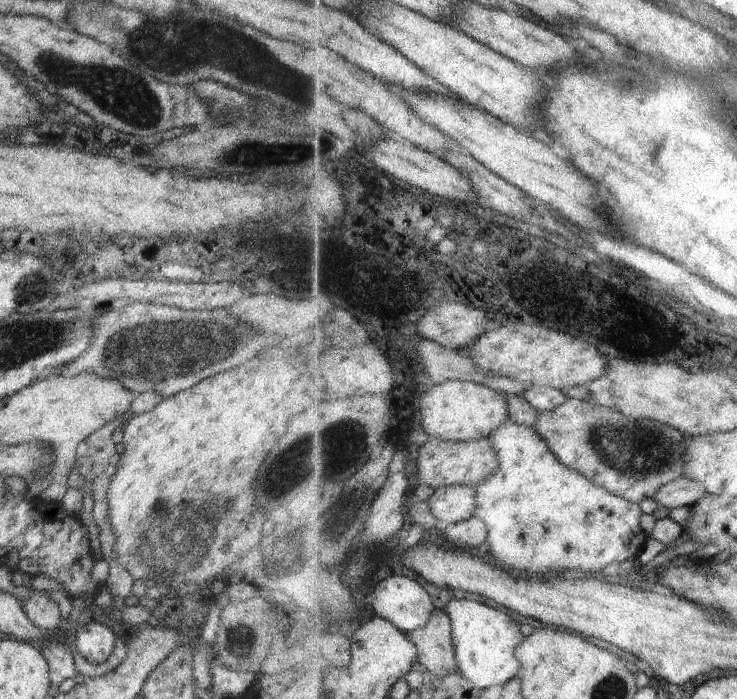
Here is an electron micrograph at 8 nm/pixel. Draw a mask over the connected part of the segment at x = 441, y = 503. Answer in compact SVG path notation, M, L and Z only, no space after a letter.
M454 485L438 489L429 500L434 516L443 525L452 525L474 517L478 492L474 486Z

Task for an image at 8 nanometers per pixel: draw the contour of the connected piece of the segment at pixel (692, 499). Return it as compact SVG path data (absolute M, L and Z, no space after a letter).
M686 476L669 482L657 492L657 501L666 508L692 507L706 496L707 488L703 484Z

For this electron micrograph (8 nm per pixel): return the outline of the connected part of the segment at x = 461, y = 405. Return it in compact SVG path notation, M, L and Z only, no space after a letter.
M472 381L444 382L422 398L422 420L428 434L454 442L474 442L494 436L510 422L510 395Z

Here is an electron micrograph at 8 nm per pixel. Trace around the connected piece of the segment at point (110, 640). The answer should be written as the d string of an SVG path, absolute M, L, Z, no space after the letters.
M96 621L78 622L73 629L76 631L76 648L90 664L100 664L114 652L116 634L106 625Z

